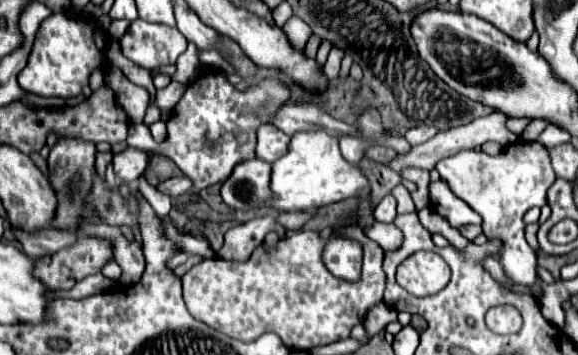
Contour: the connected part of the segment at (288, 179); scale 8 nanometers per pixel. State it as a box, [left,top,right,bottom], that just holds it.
[264,132,372,228]

